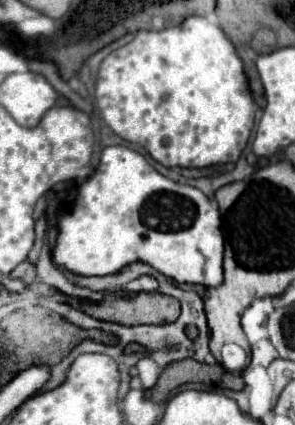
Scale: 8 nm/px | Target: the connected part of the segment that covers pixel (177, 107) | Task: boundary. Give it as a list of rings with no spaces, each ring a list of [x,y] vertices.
[[[187,17],[187,19],[183,19],[181,25],[175,25],[175,27],[163,29],[163,31],[137,31],[137,35],[131,43],[115,49],[113,53],[109,53],[101,61],[99,73],[97,73],[97,83],[95,83],[95,99],[97,99],[97,107],[99,107],[99,113],[101,113],[103,121],[119,137],[145,147],[147,153],[165,167],[209,167],[209,165],[235,163],[239,159],[243,147],[247,145],[249,137],[251,137],[251,129],[253,129],[253,121],[255,121],[253,99],[251,99],[247,79],[245,79],[245,73],[243,73],[243,63],[237,57],[233,43],[221,31],[221,27],[207,21],[205,17]]]

